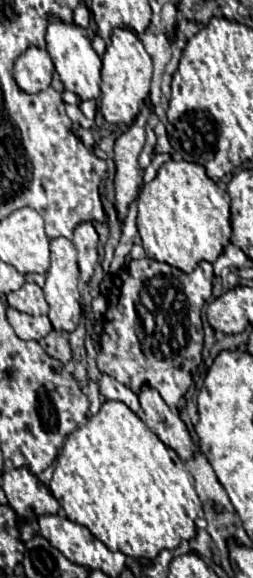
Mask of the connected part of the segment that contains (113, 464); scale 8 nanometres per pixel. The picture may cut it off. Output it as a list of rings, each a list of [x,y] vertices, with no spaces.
[[[104,401],[96,415],[64,439],[50,491],[70,521],[88,527],[110,551],[120,551],[128,557],[154,559],[162,549],[176,549],[182,539],[192,539],[196,535],[194,521],[202,509],[194,489],[194,477],[184,461],[122,401]]]

